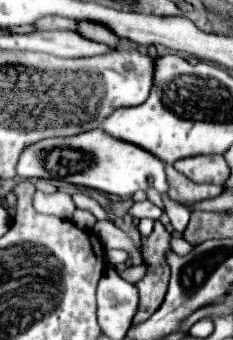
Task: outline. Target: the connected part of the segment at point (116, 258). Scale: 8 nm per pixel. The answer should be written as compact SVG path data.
M108 249L105 252L105 259L108 265L112 265L112 267L116 267L126 261L126 251L122 249Z

